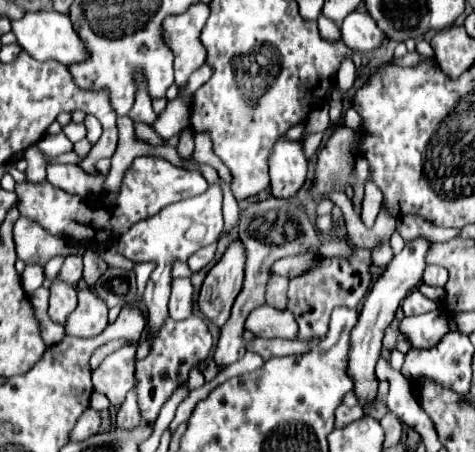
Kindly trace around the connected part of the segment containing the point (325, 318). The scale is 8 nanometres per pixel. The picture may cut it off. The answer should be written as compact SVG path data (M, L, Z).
M335 228L333 236L339 242L347 242L351 248L351 254L331 256L331 258L321 260L315 268L307 270L301 276L291 278L289 288L287 288L287 310L293 312L295 322L299 326L299 332L297 332L299 342L311 342L313 338L325 336L333 308L337 308L337 306L357 308L363 302L363 298L369 294L369 288L371 288L371 272L369 272L369 268L373 264L371 250L355 246L351 242L349 234L341 228Z

